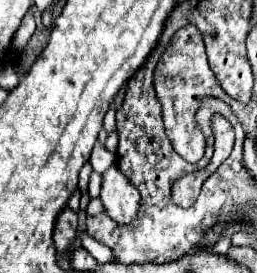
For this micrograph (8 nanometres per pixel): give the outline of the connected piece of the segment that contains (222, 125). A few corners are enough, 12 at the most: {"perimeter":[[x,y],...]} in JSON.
{"perimeter":[[220,113],[210,117],[214,157],[220,165],[232,153],[234,129]]}

